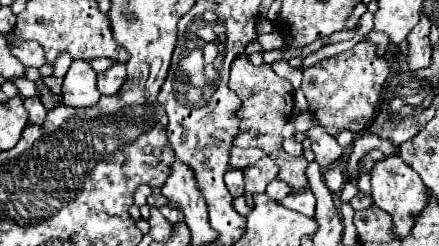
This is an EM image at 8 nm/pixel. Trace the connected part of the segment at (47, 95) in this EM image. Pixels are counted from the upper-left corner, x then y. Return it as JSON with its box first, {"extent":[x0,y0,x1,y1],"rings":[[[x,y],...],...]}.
{"extent":[37,81,62,110],"rings":[[[37,81],[37,91],[39,92],[39,98],[44,103],[44,106],[47,110],[58,106],[62,100],[62,95],[54,94],[43,81]]]}

